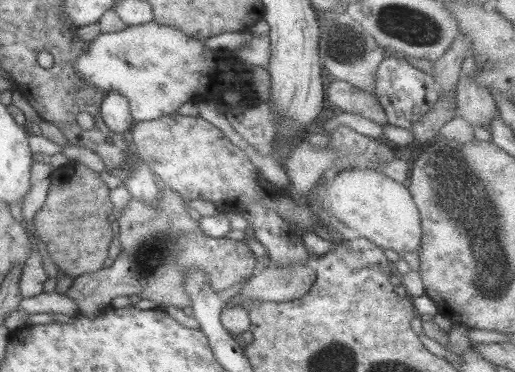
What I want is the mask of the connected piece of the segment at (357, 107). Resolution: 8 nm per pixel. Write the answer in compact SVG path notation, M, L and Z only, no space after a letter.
M335 79L328 86L325 94L328 100L342 111L360 114L382 127L388 125L381 102L371 92L364 92L346 81Z

